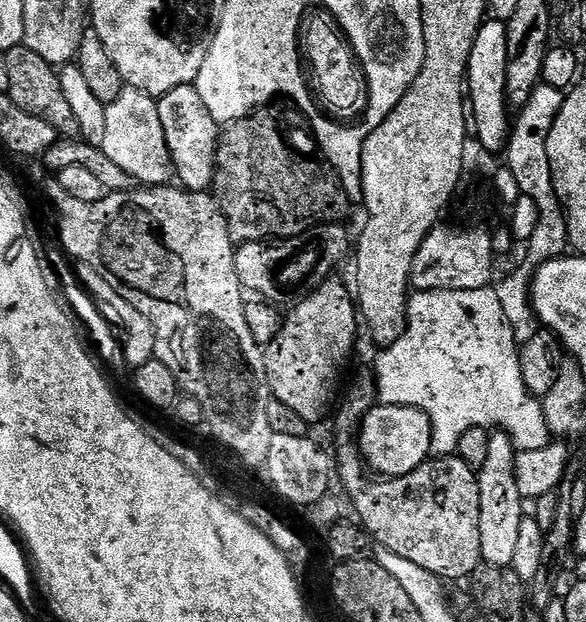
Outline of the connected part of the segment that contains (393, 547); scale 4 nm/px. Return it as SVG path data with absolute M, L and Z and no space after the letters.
M371 371L360 372L356 381L348 388L344 401L340 404L340 413L336 416L336 456L334 452L334 472L344 483L346 491L352 495L352 504L356 507L355 519L361 528L379 547L398 554L398 558L407 558L414 566L422 566L422 570L430 570L430 574L440 577L441 581L468 578L482 561L482 534L480 533L480 482L477 473L466 461L453 454L439 458L429 458L425 464L418 466L405 476L380 478L377 484L364 484L360 477L362 458L354 443L354 429L364 419L366 413L376 407L376 377Z

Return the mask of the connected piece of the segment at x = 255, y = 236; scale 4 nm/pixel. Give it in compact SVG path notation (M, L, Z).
M268 110L249 112L247 116L232 121L221 131L220 144L216 148L216 173L211 191L236 242L300 236L318 224L339 221L350 203L348 193L331 167L319 159L316 161L308 156L299 156L294 149L288 148L275 118L264 111Z

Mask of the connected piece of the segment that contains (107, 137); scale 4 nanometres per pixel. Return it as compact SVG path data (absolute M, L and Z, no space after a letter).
M126 86L122 94L114 98L114 102L106 105L106 134L102 134L99 147L103 148L106 158L122 166L122 170L126 170L126 174L130 174L137 185L168 186L173 183L174 169L170 150L166 146L166 134L162 134L162 118L158 118L158 103L142 90Z

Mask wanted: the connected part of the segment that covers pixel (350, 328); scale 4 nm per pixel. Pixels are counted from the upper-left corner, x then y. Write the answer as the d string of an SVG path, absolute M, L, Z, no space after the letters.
M329 278L320 287L311 289L289 312L292 313L283 317L280 332L264 348L268 387L271 388L274 399L290 406L294 414L300 415L309 422L315 422L327 410L328 403L336 392L340 371L343 370L344 363L347 362L348 355L356 344L358 308L354 303L353 293L349 289L347 292L336 278Z

